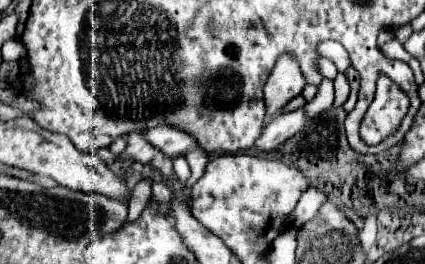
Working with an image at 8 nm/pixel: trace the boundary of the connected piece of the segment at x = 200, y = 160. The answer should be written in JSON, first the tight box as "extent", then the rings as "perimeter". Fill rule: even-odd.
{"extent":[185,147,211,187],"perimeter":[[[193,147],[185,157],[187,157],[189,167],[191,167],[191,176],[186,183],[188,187],[192,187],[199,180],[199,177],[205,173],[205,167],[209,163],[211,153],[209,151],[205,153],[203,147]]]}

